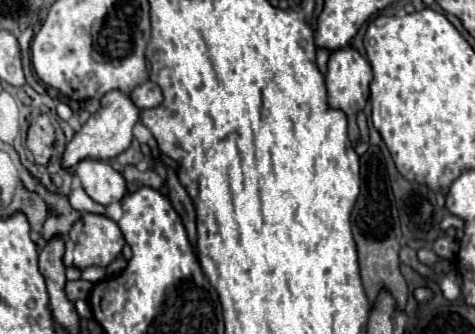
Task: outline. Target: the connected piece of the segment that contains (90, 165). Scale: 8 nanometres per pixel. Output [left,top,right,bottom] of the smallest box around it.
[76,158,126,206]

